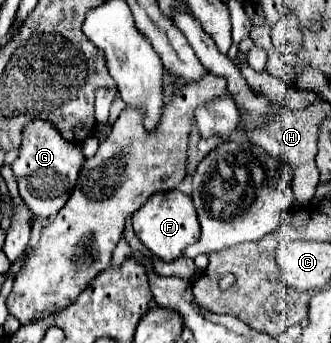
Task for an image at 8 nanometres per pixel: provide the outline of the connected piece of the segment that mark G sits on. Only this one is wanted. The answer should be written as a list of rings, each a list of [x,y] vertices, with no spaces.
[[[36,119],[36,123],[28,123],[20,147],[18,191],[36,217],[42,219],[54,217],[66,205],[66,201],[74,191],[82,163],[84,163],[84,155],[80,145],[64,141],[50,123],[40,123],[40,119]]]

